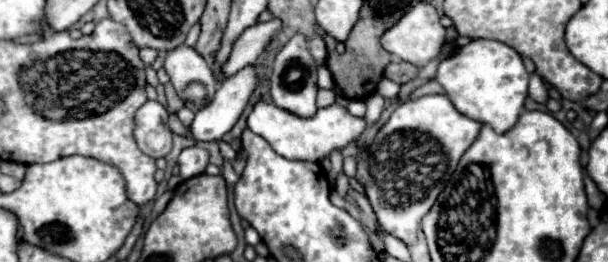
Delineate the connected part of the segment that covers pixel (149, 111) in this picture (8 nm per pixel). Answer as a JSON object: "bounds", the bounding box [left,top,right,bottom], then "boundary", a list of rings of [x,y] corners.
{"bounds":[136,101,172,159],"boundary":[[[146,101],[136,111],[136,143],[142,153],[158,159],[172,149],[172,131],[168,127],[168,111],[158,101]]]}

